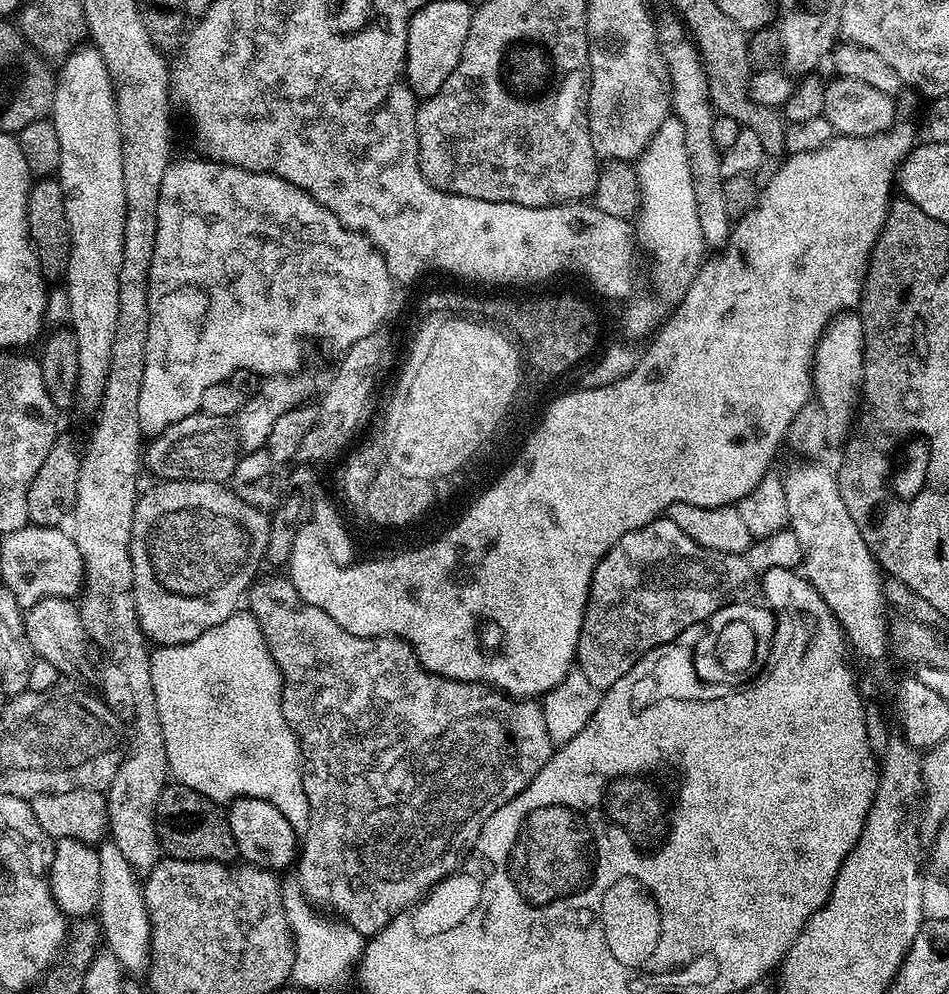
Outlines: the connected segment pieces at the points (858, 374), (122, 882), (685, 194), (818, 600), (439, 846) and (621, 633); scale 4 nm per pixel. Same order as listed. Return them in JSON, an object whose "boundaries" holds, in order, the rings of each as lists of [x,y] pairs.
{"boundaries":[[[[855,311],[841,312],[820,337],[820,343],[816,345],[816,359],[812,361],[814,400],[824,412],[824,427],[829,437],[832,435],[834,439],[843,441],[849,435],[863,379],[864,324]]],[[[111,842],[99,845],[100,853],[100,907],[98,919],[103,943],[118,958],[125,973],[132,978],[144,978],[152,967],[150,949],[152,946],[152,927],[148,917],[148,907],[144,901],[141,877],[126,862],[126,854]]],[[[669,118],[662,122],[658,134],[654,134],[644,153],[635,161],[634,171],[640,185],[634,240],[641,249],[644,247],[648,251],[652,259],[652,288],[661,301],[652,296],[633,299],[624,312],[624,332],[628,336],[647,337],[655,333],[665,319],[664,304],[679,304],[706,259],[704,235],[698,222],[698,202],[694,198],[694,178],[680,120]]],[[[775,568],[766,570],[762,574],[764,580],[764,592],[768,595],[767,603],[775,612],[776,632],[773,634],[771,653],[766,661],[767,666],[775,668],[804,668],[804,648],[812,646],[812,636],[820,636],[820,644],[836,644],[836,668],[845,668],[850,662],[842,662],[846,655],[846,637],[840,631],[840,624],[832,612],[826,606],[826,602],[818,594],[818,590],[812,588],[812,583],[799,571],[790,568]]],[[[284,574],[272,576],[269,580],[257,579],[246,593],[247,611],[258,622],[264,644],[284,679],[282,714],[300,743],[306,802],[310,806],[308,828],[302,834],[302,847],[298,852],[300,888],[306,899],[316,904],[325,904],[328,908],[336,908],[335,915],[343,923],[363,937],[371,938],[382,931],[399,912],[423,901],[441,880],[451,876],[463,865],[490,814],[513,800],[536,777],[538,770],[542,770],[544,763],[552,757],[554,745],[550,734],[546,734],[544,709],[535,699],[509,698],[505,693],[482,684],[467,684],[461,680],[435,676],[420,665],[420,660],[406,641],[396,636],[355,636],[342,630],[342,626],[338,626],[338,622],[334,622],[326,610],[318,610],[318,606],[303,602],[292,604],[292,600],[292,582]]],[[[667,518],[651,520],[646,526],[634,530],[622,538],[618,538],[618,542],[605,554],[602,558],[602,562],[598,562],[598,566],[594,570],[594,578],[590,582],[588,605],[584,611],[582,630],[578,634],[578,646],[576,647],[575,663],[578,665],[578,670],[582,674],[586,674],[586,678],[590,678],[590,682],[596,688],[607,690],[610,686],[614,686],[614,682],[618,682],[618,678],[622,678],[626,675],[635,664],[641,663],[649,654],[663,649],[671,640],[681,639],[685,633],[694,629],[692,627],[694,627],[695,624],[701,623],[700,625],[703,625],[705,622],[711,620],[712,616],[715,615],[720,608],[727,605],[729,601],[735,597],[732,595],[743,586],[744,575],[749,575],[749,572],[750,569],[747,559],[745,559],[743,555],[722,554],[721,552],[715,552],[709,548],[698,546],[698,542],[694,542],[694,538],[682,534],[682,530],[678,530],[678,526],[674,526],[674,522]]]]}

